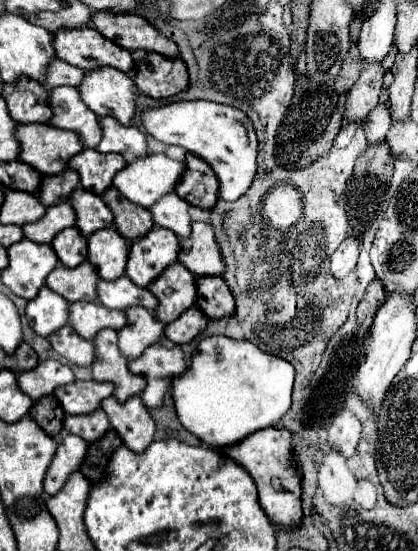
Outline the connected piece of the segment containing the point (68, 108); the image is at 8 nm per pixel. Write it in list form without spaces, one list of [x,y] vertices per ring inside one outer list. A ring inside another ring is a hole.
[[[57,86],[57,88],[49,90],[49,106],[53,108],[53,116],[47,122],[49,126],[77,132],[85,148],[97,148],[97,144],[101,142],[101,128],[99,128],[95,112],[85,106],[85,102],[81,100],[77,88],[73,88],[73,86]]]

